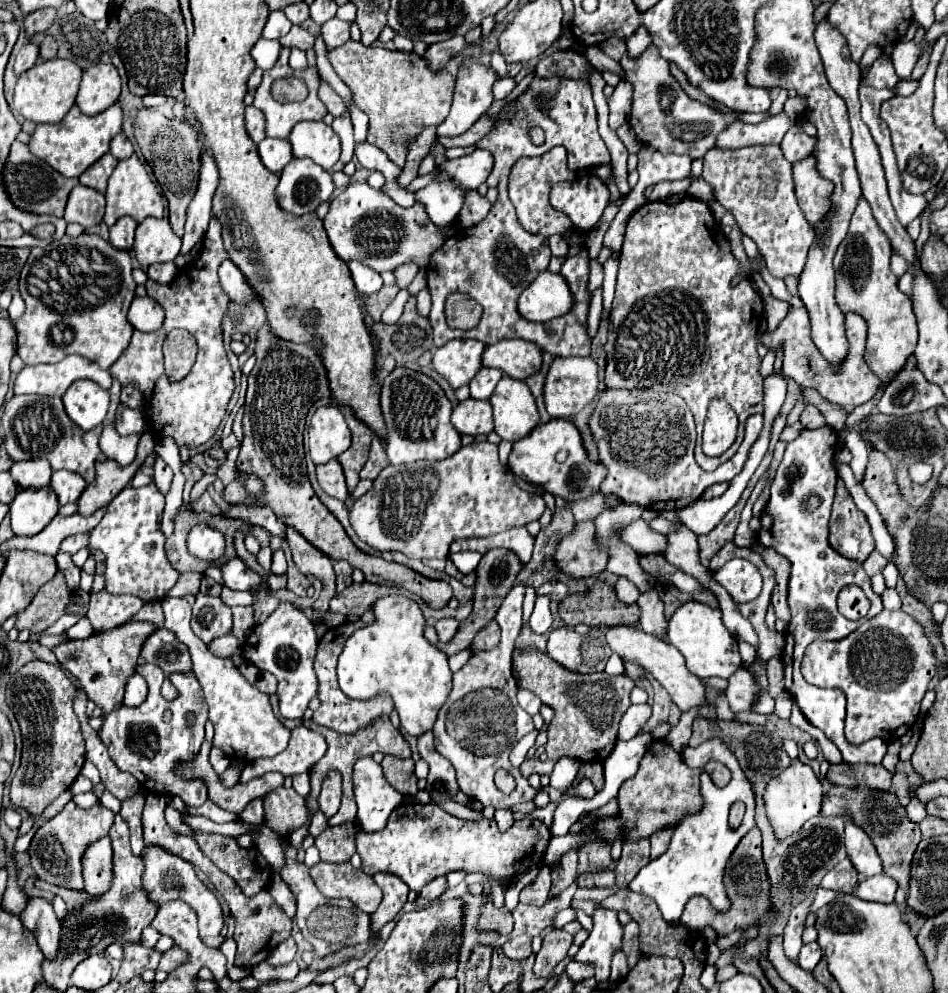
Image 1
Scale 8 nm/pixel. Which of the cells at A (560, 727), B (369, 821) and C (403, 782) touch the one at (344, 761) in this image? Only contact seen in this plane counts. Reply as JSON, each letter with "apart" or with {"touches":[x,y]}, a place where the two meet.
{"A":"apart","B":{"touches":[358,759]},"C":{"touches":[397,757]}}

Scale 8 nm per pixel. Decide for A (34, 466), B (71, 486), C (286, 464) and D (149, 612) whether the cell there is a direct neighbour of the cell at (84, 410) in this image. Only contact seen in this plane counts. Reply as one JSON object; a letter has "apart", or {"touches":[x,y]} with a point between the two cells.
{"A":"apart","B":"apart","C":"apart","D":"apart"}

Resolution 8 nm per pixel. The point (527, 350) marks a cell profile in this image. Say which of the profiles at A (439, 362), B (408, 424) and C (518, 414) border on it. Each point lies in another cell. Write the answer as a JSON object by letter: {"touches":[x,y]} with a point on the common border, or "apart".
{"A":{"touches":[481,356]},"B":"apart","C":{"touches":[514,378]}}

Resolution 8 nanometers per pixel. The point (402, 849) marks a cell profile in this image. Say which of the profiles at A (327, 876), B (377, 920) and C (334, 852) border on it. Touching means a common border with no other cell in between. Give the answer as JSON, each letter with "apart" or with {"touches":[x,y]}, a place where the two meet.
{"A":{"touches":[366,873]},"B":{"touches":[394,875]},"C":{"touches":[354,840]}}

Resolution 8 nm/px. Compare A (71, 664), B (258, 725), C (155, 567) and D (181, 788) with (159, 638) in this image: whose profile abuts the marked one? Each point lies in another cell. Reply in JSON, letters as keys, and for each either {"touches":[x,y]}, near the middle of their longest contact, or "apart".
{"A":{"touches":[143,642]},"B":{"touches":[182,643]},"C":"apart","D":{"touches":[165,671]}}

